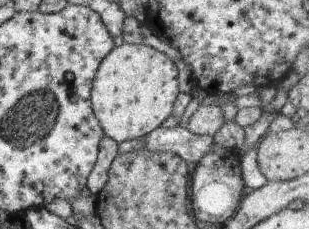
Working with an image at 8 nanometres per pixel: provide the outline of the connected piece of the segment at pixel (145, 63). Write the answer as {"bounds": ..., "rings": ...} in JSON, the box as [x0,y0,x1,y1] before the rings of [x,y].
{"bounds":[92,42,180,144],"rings":[[[125,42],[115,46],[98,67],[92,85],[92,108],[104,135],[120,144],[162,128],[180,94],[177,74],[174,60],[151,46]]]}

